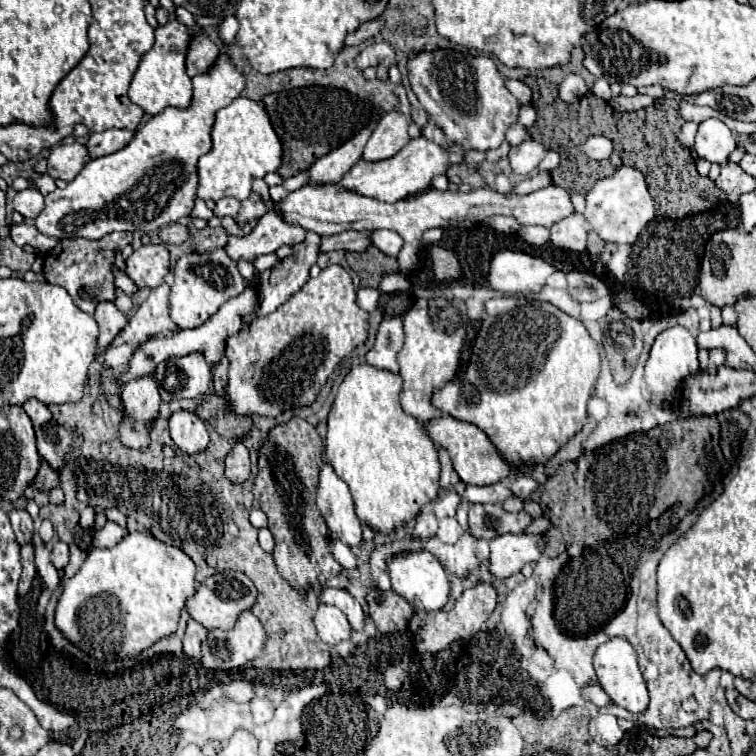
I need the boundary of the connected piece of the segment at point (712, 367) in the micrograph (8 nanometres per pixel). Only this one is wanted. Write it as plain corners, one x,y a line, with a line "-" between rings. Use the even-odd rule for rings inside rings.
720,348
710,350
709,365
705,371
709,372
710,374
716,374
716,370
718,370
722,364
726,364
726,354
724,354
724,350
720,350

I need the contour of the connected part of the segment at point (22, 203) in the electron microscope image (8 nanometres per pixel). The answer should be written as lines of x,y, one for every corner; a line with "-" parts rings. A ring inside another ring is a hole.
26,188
14,196
14,210
20,212
25,219
36,218
44,206
44,196
36,188

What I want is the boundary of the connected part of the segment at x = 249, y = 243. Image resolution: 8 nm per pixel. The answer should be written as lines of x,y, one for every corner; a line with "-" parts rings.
270,210
258,220
258,224
250,230
250,234
242,238
230,236
224,250
232,260
254,262
254,258
262,254
272,254
284,244
294,246
302,242
304,234
306,230
302,230
300,226
286,226
280,214

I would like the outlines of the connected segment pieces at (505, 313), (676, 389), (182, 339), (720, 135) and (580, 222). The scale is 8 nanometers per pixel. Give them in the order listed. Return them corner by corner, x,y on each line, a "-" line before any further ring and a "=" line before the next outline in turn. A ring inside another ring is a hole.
508,296
486,302
486,316
474,346
476,358
470,358
463,382
448,382
442,390
436,390
432,404
444,414
478,426
508,464
544,466
586,422
586,404
600,374
596,340
580,320
552,304
=
672,326
664,330
654,340
654,346
646,362
646,388
650,392
650,402
664,412
680,416
678,402
682,400
682,394
684,394
684,382
698,372
700,372
700,366
698,366
698,348
696,348
694,336
682,326
=
254,274
254,278
250,282
246,282
246,288
242,294
238,294
236,298
230,298
214,316
210,316
202,326
192,328
192,330
178,330
166,338
148,338
142,344
136,346
134,354
130,356
130,362
126,366
126,370
118,376
120,382
128,382
134,378
142,378
142,376
154,376
156,368
160,362
168,362
174,358
182,358
188,356
192,352
198,352
204,356
204,360
214,368
222,356
224,356
224,348
226,348
226,340
234,334
238,334
244,328
244,318
250,314
256,314
260,306
260,298
258,298
258,276
=
708,118
698,126
694,150
700,158
724,166
728,162
728,156
736,150
736,140
732,136
732,130
722,120
=
572,214
550,228
550,242
558,248
584,252
586,240
588,240
588,232
586,232
586,220
582,218
582,214

